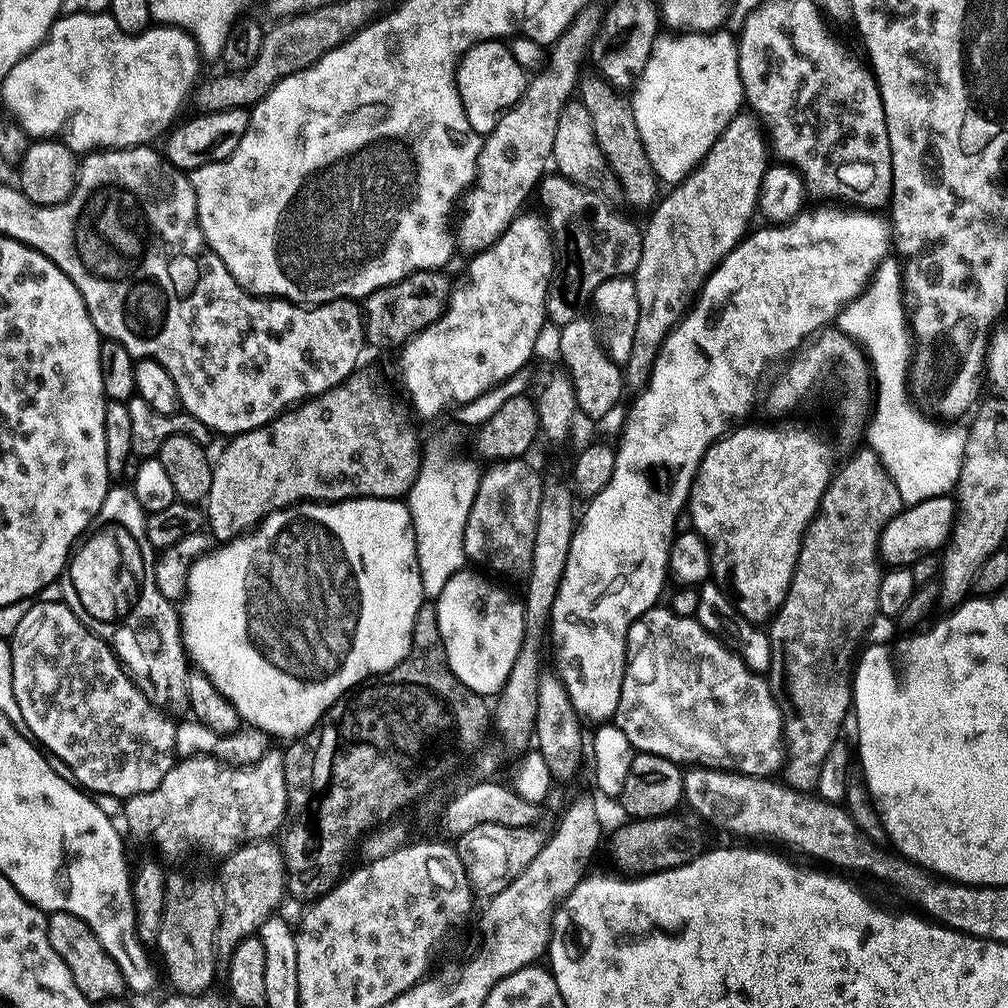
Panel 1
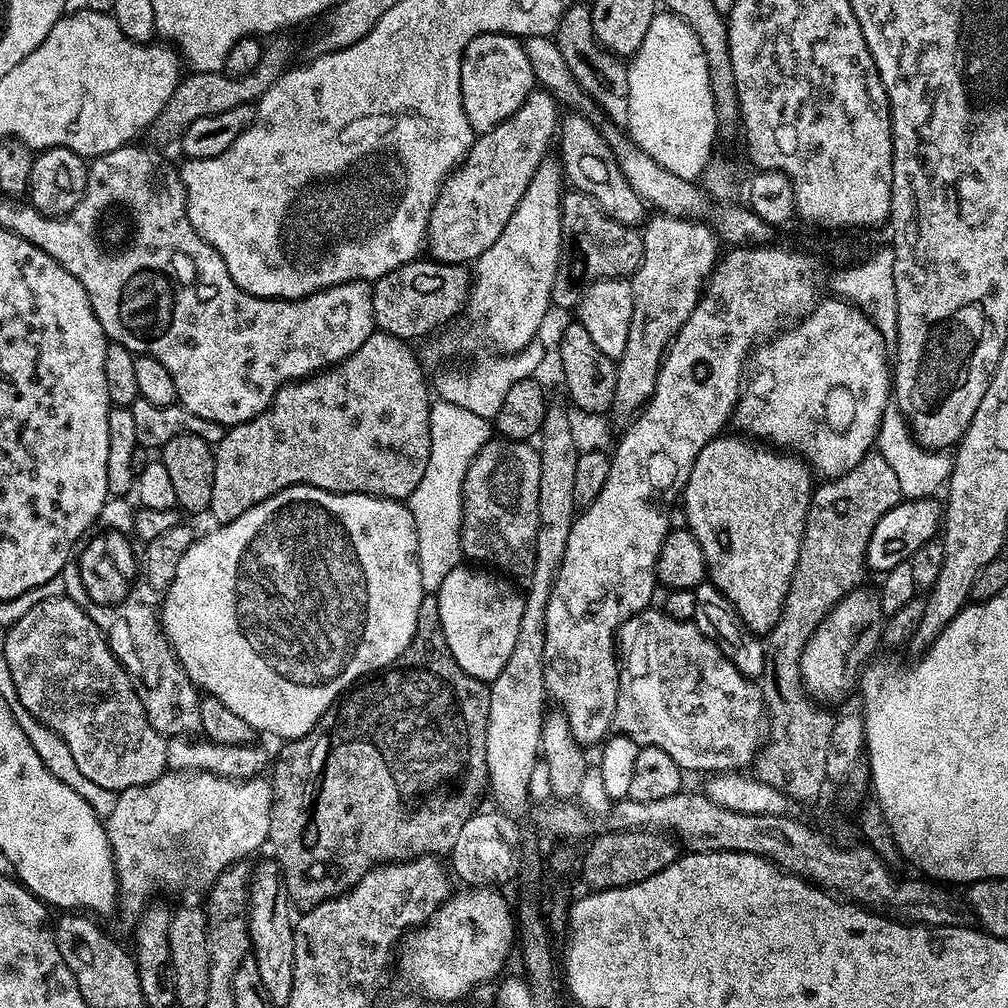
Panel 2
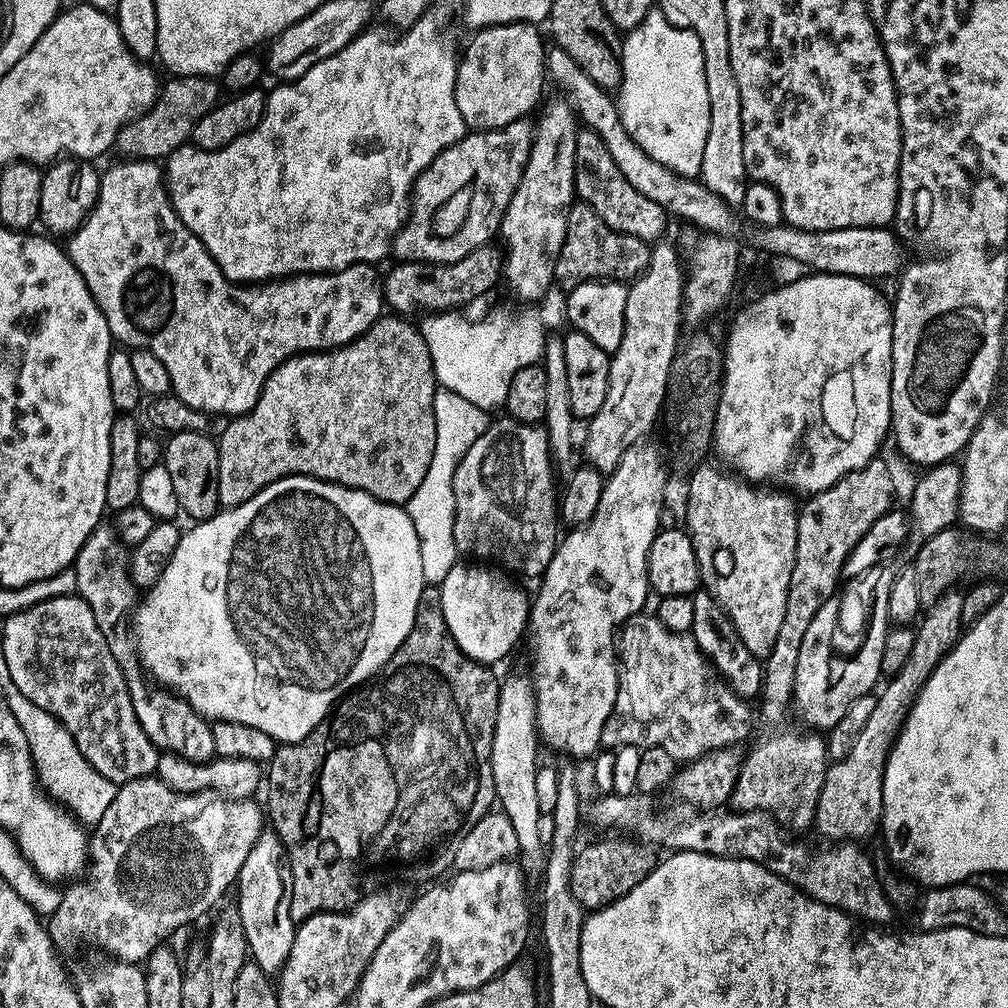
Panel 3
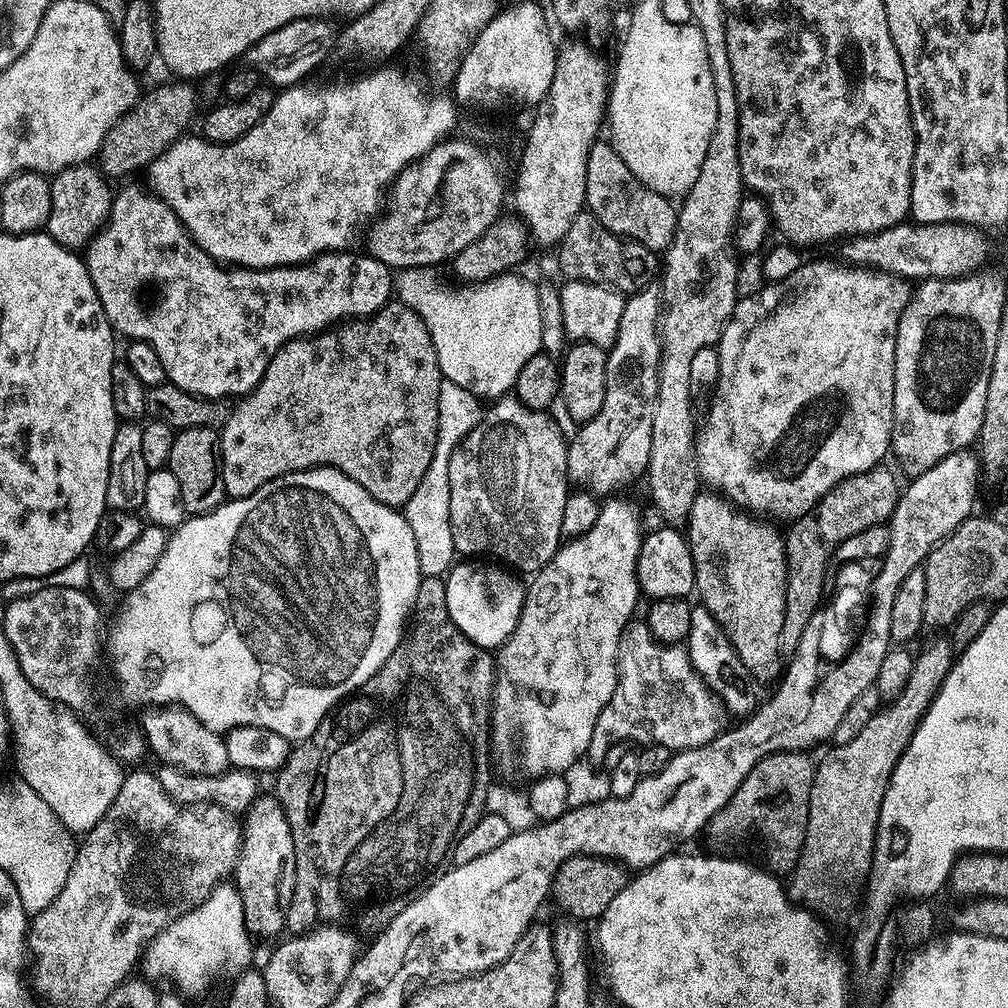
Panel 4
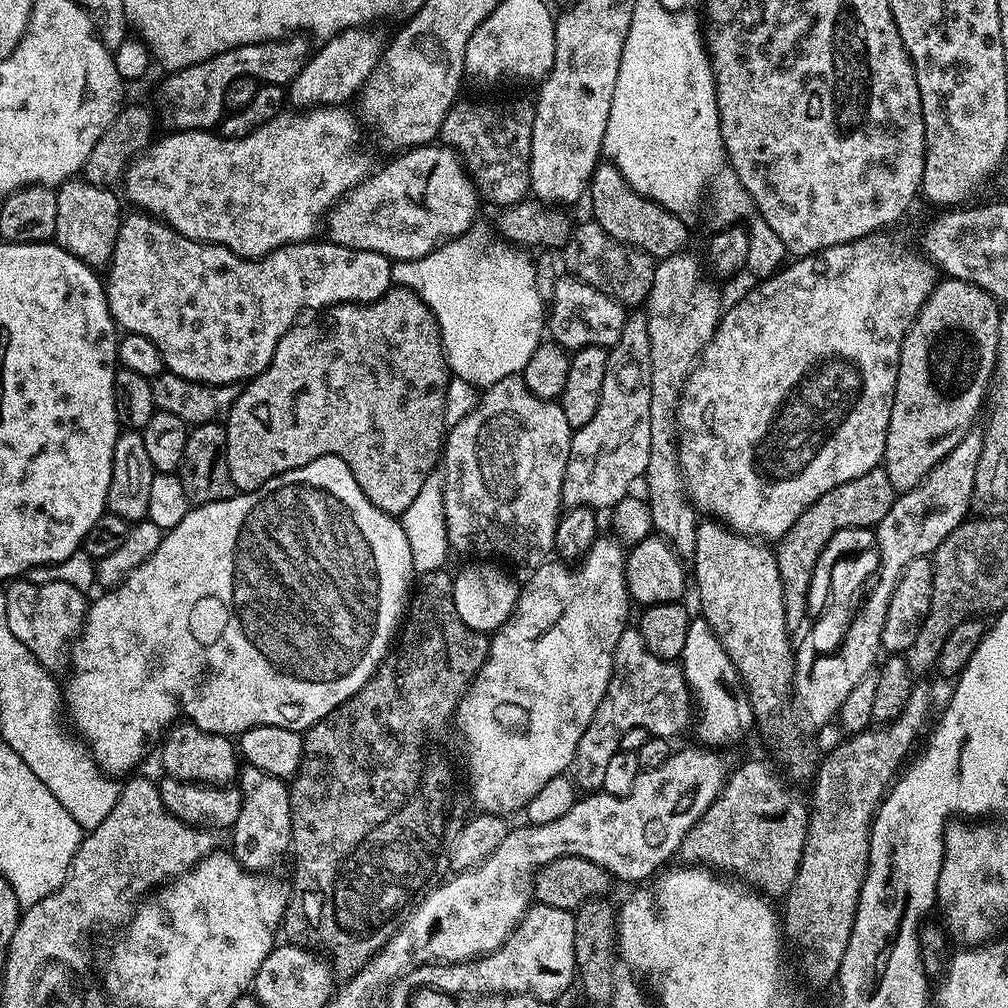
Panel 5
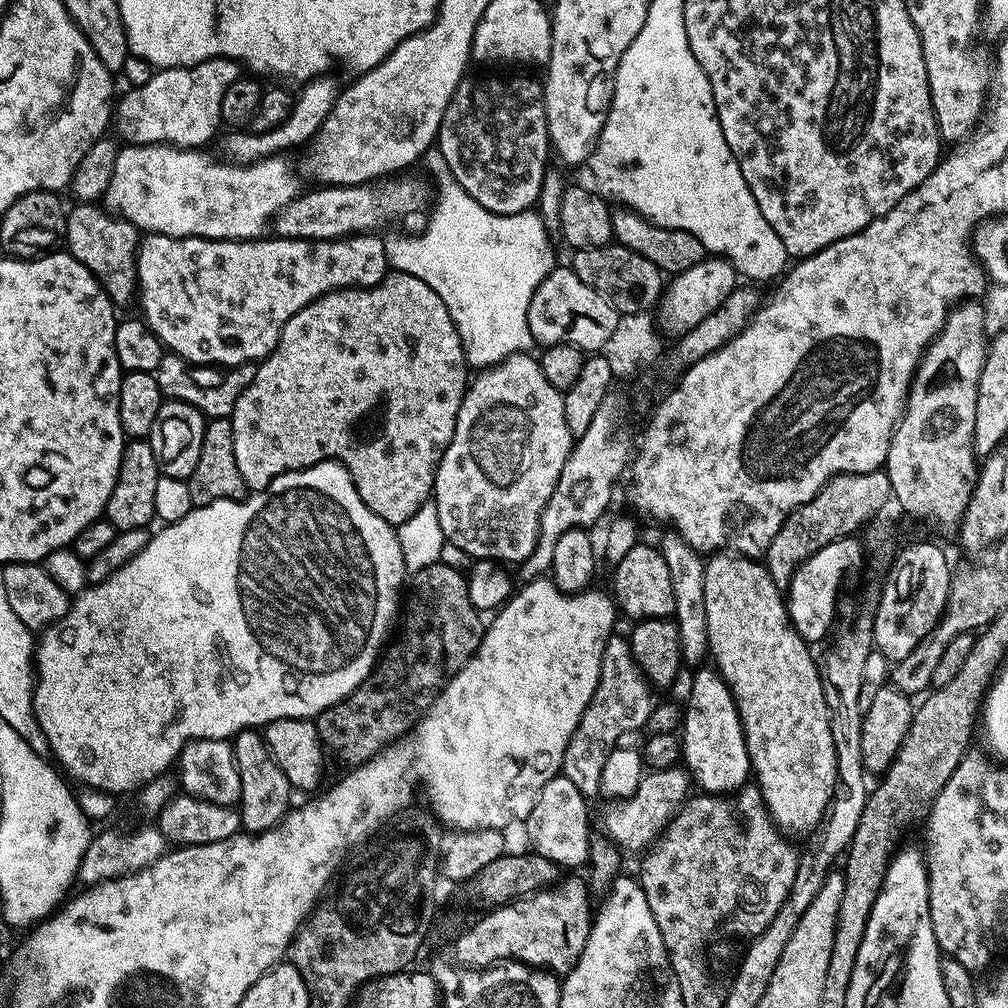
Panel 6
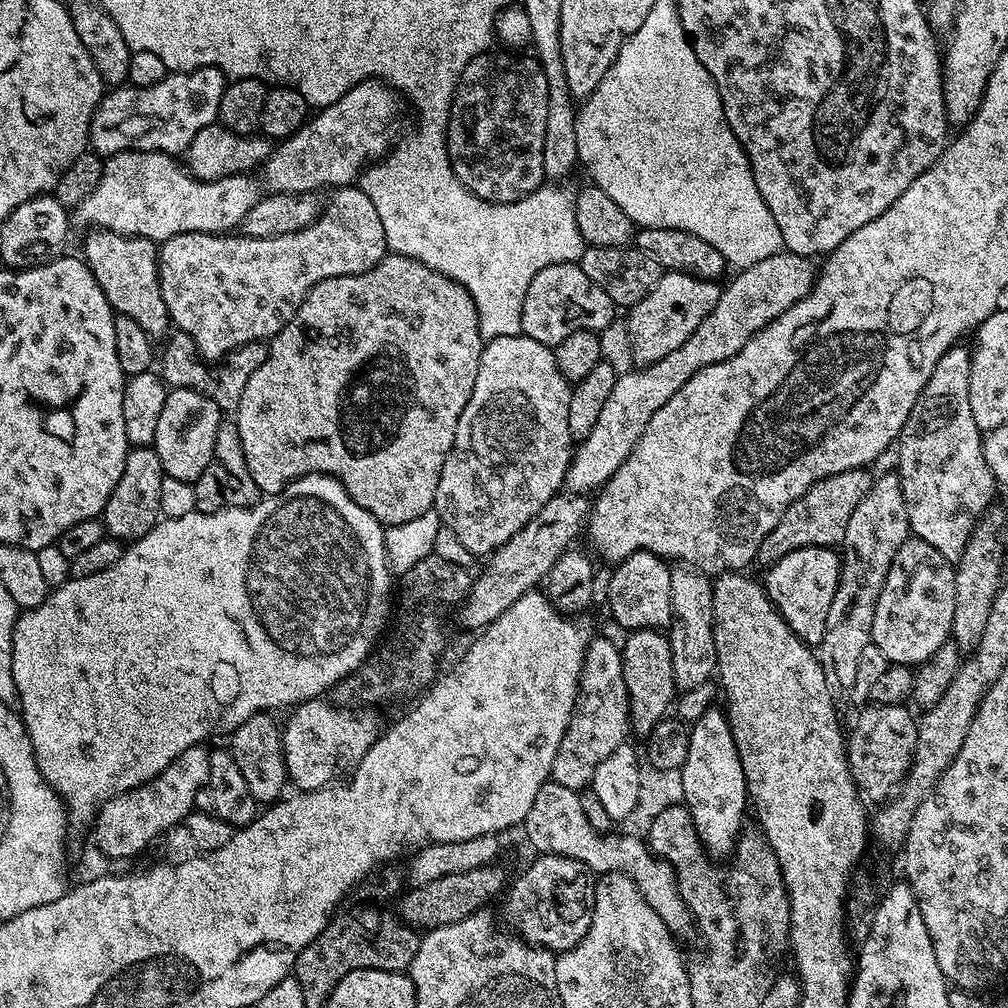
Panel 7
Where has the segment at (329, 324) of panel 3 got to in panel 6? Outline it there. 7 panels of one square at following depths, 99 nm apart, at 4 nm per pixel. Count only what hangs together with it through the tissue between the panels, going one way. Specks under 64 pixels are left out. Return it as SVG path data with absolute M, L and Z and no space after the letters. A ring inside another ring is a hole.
M148 234L140 241L136 249L136 286L142 319L148 329L159 338L161 344L169 353L181 356L193 366L223 366L224 368L237 368L240 364L259 362L276 348L280 337L280 329L298 310L302 310L310 302L328 292L338 288L372 288L384 281L390 269L383 239L376 234L361 234L358 236L343 236L340 240L282 240L279 238L257 238L255 240L203 240L197 236L157 236Z

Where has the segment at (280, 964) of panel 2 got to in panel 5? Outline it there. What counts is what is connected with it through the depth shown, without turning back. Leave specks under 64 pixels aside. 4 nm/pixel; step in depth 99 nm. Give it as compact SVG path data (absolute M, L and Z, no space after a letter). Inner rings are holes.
M245 763L238 772L238 787L242 798L242 810L238 810L238 822L230 829L230 851L243 868L266 870L283 852L289 851L292 843L290 822L289 785L276 776L258 770Z

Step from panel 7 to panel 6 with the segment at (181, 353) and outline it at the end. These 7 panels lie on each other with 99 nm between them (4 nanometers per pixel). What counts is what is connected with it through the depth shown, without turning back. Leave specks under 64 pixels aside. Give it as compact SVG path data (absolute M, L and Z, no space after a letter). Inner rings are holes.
M165 354L162 362L158 362L154 373L161 397L169 401L180 401L196 407L205 418L231 417L234 406L244 395L246 386L254 382L257 365L240 364L237 368L223 368L220 366L196 366L183 360L175 354Z

